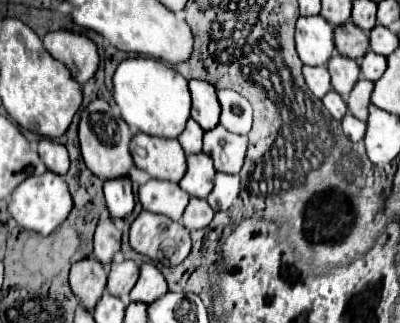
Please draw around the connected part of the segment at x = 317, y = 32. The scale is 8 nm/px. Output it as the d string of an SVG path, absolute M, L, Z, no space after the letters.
M300 16L294 42L302 64L308 66L322 66L334 54L332 26L322 16Z

